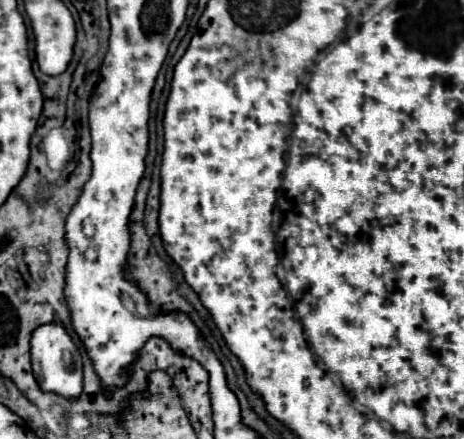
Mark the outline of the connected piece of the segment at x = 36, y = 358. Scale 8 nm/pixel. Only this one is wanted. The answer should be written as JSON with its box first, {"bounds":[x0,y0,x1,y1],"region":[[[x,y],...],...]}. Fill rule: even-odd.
{"bounds":[31,323,83,397],"region":[[[45,323],[33,331],[31,363],[33,363],[33,375],[43,391],[59,393],[63,397],[77,397],[81,393],[81,381],[83,381],[81,355],[61,323]]]}

